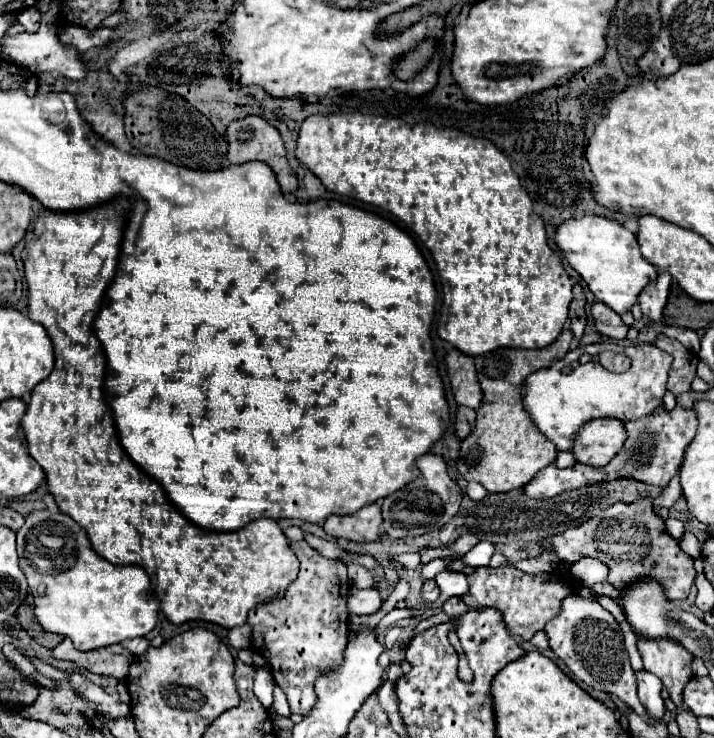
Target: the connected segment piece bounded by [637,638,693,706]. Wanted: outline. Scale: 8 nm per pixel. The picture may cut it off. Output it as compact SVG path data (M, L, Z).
M639 640L639 654L645 670L655 674L669 690L671 700L681 706L681 694L685 684L693 678L693 656L673 640Z

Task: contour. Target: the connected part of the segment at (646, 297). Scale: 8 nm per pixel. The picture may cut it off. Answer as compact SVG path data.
M661 270L657 280L651 282L647 288L643 288L643 292L639 294L639 306L647 318L651 318L655 322L659 322L663 318L663 308L667 304L669 286L671 286L671 274Z

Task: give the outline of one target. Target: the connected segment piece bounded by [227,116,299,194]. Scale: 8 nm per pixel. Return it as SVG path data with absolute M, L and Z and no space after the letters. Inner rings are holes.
M247 116L247 118L241 118L241 120L231 122L227 126L227 142L229 142L229 152L227 152L229 164L243 164L243 162L251 162L251 160L265 162L265 164L269 164L275 170L277 180L281 184L281 190L285 194L297 190L299 182L297 182L295 172L287 164L283 138L281 138L281 134L279 134L277 128L273 128L269 122L265 122L265 118L261 118L261 116Z

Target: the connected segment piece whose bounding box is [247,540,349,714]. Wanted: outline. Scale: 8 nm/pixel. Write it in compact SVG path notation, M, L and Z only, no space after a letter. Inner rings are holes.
M305 540L291 542L291 550L301 562L297 580L283 598L251 610L247 624L253 634L253 650L269 662L277 686L287 694L291 712L307 714L317 702L315 680L323 672L343 664L349 642L349 576L341 560L323 558Z

